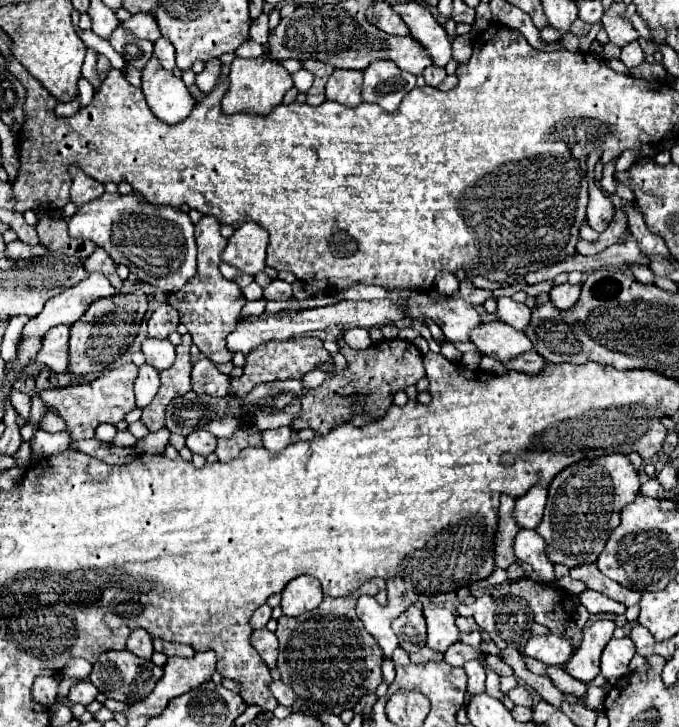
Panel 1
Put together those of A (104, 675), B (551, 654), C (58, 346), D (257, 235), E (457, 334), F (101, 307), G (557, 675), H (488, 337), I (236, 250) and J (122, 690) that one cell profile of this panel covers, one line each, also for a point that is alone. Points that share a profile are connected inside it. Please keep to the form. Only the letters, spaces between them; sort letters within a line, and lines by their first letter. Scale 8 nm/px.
A J
B
C
D I
E
F
G
H

